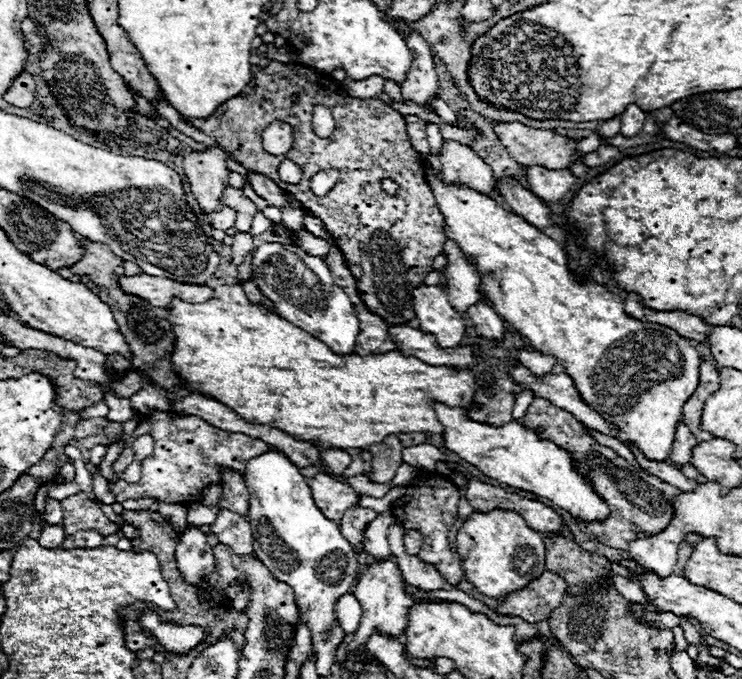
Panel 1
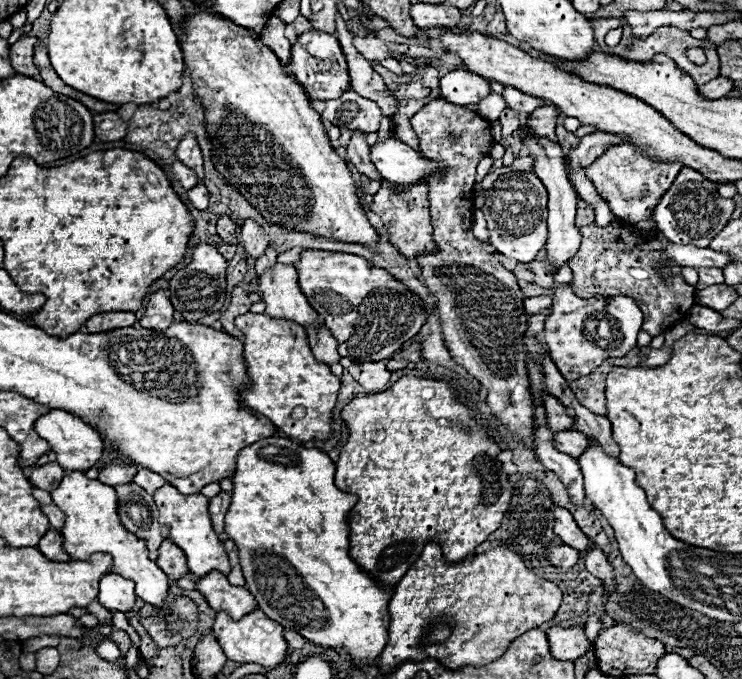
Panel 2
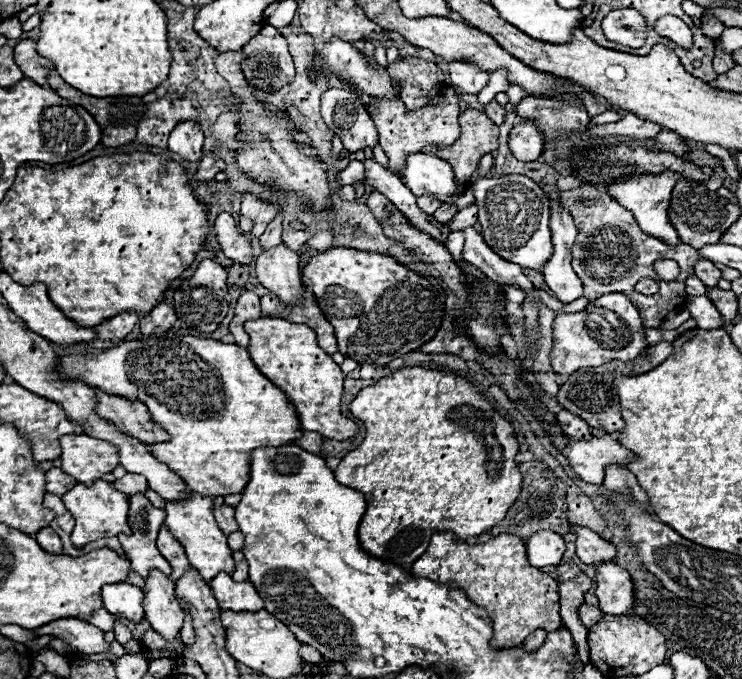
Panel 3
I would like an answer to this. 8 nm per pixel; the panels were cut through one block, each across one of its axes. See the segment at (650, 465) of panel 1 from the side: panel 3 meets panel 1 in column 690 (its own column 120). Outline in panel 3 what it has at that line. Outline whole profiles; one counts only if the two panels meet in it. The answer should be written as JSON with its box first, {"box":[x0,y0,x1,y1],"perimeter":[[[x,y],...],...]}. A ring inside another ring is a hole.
{"box":[114,472,148,496],"perimeter":[[[128,472],[124,478],[114,482],[114,488],[118,488],[120,492],[124,492],[128,496],[134,496],[134,494],[144,494],[148,490],[148,484],[146,484],[144,476]]]}

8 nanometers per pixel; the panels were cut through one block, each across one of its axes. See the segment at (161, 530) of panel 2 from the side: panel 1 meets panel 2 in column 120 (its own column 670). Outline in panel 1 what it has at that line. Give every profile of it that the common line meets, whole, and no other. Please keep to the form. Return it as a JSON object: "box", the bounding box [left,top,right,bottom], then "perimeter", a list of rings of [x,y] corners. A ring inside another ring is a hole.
{"box":[520,398,682,550],"perimeter":[[[534,398],[526,416],[520,422],[526,428],[544,428],[542,436],[556,440],[556,444],[560,444],[560,448],[568,448],[568,452],[572,452],[572,458],[576,460],[580,472],[584,472],[584,476],[592,476],[592,484],[596,484],[596,490],[600,492],[600,496],[604,496],[604,500],[608,500],[608,508],[612,508],[612,516],[608,516],[608,520],[604,524],[580,522],[582,532],[586,532],[590,538],[594,538],[610,548],[616,548],[616,550],[628,550],[628,542],[636,540],[638,534],[648,534],[648,536],[658,534],[674,518],[674,500],[682,492],[678,488],[658,480],[656,476],[646,476],[646,474],[638,472],[632,464],[628,464],[608,446],[600,446],[594,438],[590,438],[586,434],[584,426],[570,412],[550,404],[544,398]]]}

